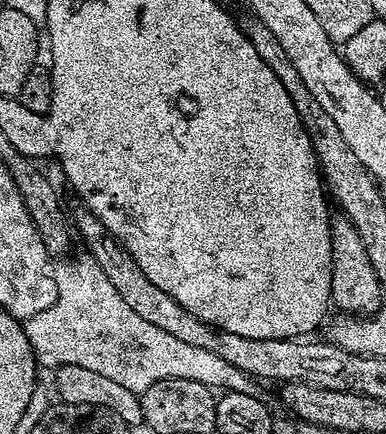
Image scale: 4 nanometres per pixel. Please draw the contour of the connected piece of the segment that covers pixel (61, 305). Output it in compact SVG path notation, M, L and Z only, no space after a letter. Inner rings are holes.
M69 255L55 265L54 306L23 321L24 333L30 338L41 369L55 370L64 364L82 366L82 370L94 370L137 394L154 386L154 382L190 378L190 382L202 382L213 390L261 395L262 384L256 377L245 375L238 366L230 366L230 362L218 358L218 354L190 346L134 314L122 294L110 286L110 278L102 274L102 266L90 255L76 255Z

